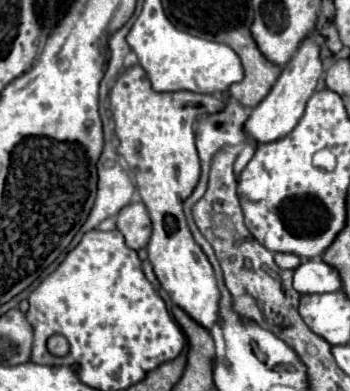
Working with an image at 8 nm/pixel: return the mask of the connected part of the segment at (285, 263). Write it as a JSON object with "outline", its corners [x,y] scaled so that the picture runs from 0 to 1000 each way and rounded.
{"outline":[[[783,650],[783,665],[811,691],[840,691],[857,680],[857,660],[840,650]]]}

